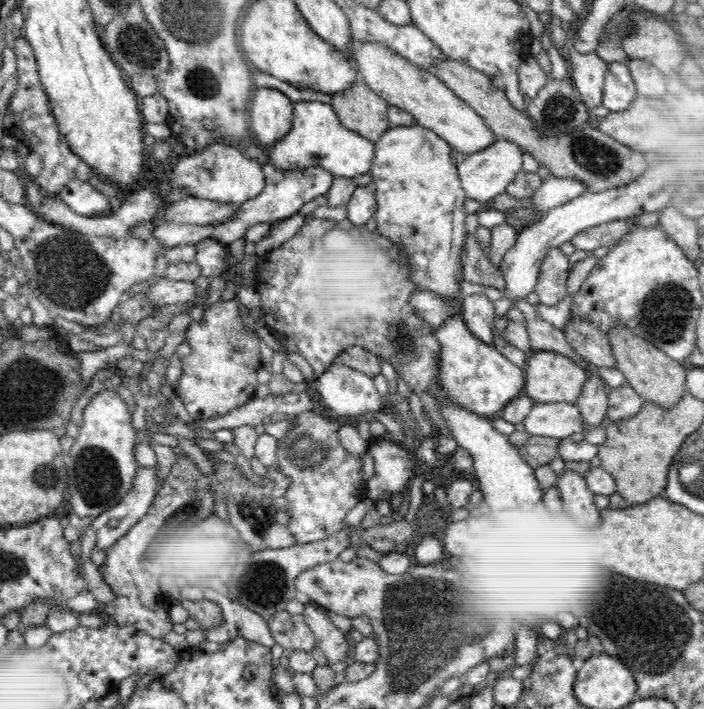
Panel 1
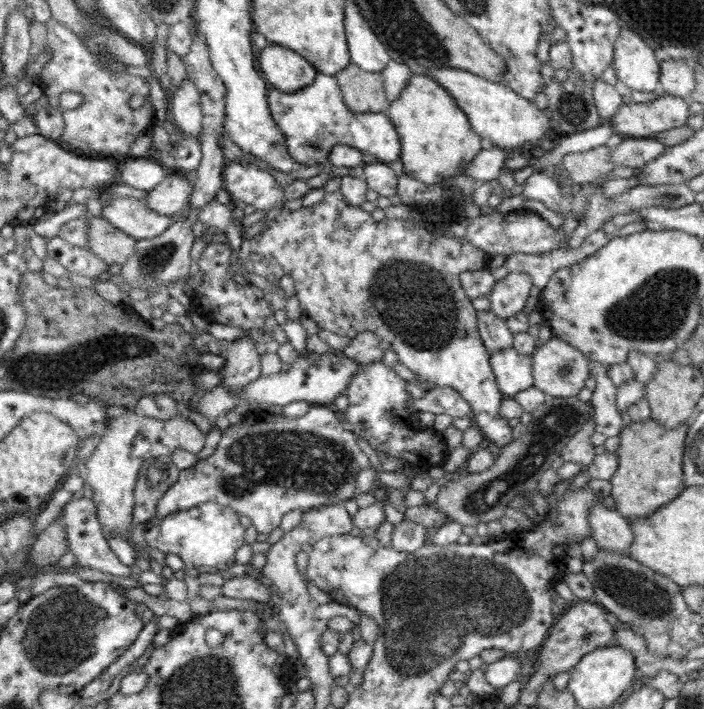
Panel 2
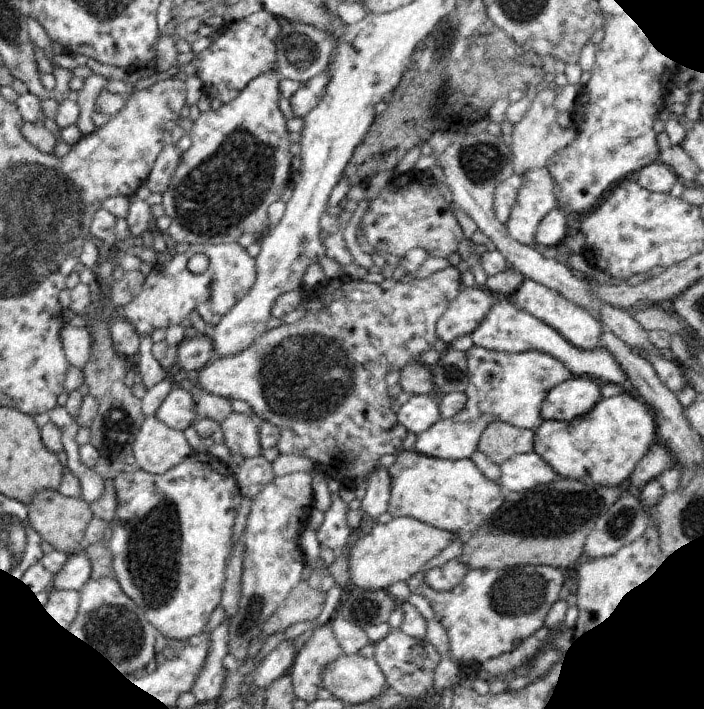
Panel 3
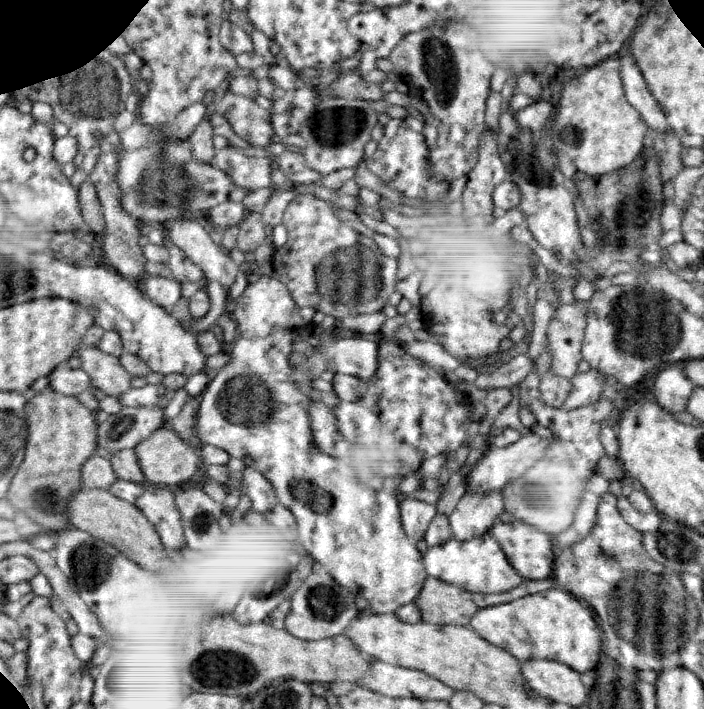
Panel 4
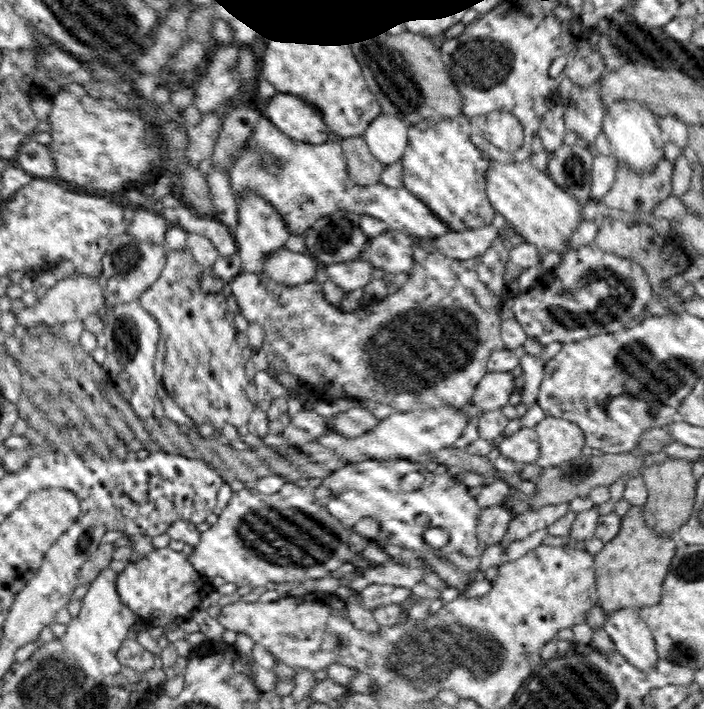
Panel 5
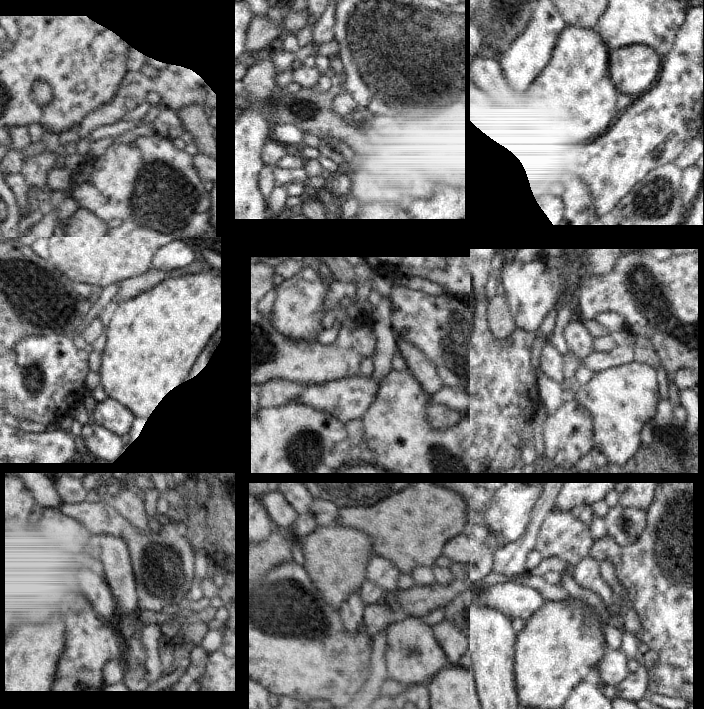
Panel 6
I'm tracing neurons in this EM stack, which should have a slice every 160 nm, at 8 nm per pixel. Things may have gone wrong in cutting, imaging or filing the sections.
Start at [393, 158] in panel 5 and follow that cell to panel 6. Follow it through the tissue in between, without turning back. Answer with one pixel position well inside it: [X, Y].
[528, 55]

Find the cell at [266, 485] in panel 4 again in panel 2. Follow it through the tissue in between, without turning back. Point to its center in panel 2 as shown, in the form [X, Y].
[493, 331]

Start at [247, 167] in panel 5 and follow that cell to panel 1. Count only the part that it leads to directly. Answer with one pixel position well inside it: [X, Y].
[317, 139]

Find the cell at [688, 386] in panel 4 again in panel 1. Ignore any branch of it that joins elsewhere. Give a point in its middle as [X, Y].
[82, 196]

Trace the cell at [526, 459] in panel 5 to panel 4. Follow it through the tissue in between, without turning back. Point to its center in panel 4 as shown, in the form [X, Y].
[253, 408]

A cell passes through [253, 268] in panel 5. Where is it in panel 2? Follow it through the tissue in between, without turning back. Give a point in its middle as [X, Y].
[223, 15]

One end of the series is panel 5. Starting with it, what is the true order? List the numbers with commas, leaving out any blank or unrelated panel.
5, 3, 2, 6, 1, 4

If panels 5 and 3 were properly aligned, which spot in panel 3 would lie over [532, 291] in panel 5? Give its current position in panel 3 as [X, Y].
[305, 506]

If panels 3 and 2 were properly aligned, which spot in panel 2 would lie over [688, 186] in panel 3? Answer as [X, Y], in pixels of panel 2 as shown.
[40, 88]

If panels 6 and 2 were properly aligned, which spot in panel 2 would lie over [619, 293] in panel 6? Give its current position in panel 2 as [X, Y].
[302, 435]

